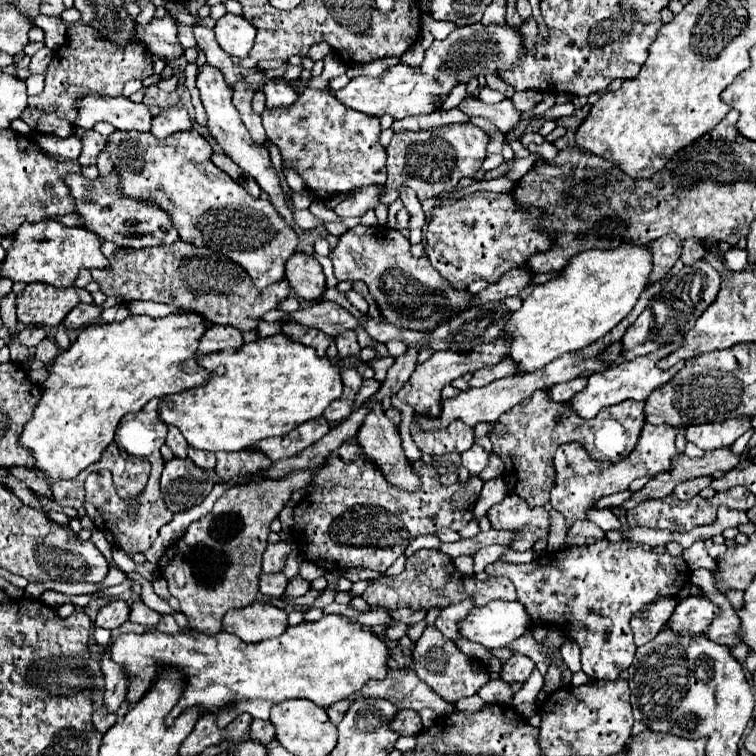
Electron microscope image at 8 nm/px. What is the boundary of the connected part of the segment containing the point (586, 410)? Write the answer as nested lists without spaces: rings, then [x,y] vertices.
[[[668,344],[668,346],[662,346],[660,350],[652,352],[652,354],[646,354],[646,356],[638,356],[630,362],[618,362],[618,366],[610,368],[610,370],[604,370],[604,372],[598,372],[598,374],[592,374],[588,378],[588,384],[586,388],[576,394],[570,404],[574,410],[578,410],[578,414],[582,414],[582,418],[594,418],[598,414],[598,410],[606,408],[606,406],[612,406],[612,404],[620,404],[622,400],[646,400],[656,388],[664,386],[670,378],[674,378],[674,374],[678,370],[660,370],[658,368],[658,362],[662,358],[666,358],[668,354],[672,354],[674,350],[678,350],[682,344]]]

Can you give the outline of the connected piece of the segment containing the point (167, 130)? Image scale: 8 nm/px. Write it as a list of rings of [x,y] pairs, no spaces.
[[[168,108],[154,116],[152,122],[152,134],[156,138],[166,138],[180,130],[192,130],[192,118],[184,108]]]

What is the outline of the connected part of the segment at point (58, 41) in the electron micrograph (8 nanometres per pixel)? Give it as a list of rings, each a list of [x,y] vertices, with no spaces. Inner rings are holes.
[[[36,16],[32,19],[36,27],[44,30],[44,42],[46,48],[56,50],[58,46],[62,46],[62,42],[66,40],[66,24],[62,22],[62,18],[54,18],[54,16]]]

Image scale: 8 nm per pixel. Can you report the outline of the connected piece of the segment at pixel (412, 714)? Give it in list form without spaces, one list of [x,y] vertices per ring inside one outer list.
[[[400,710],[392,722],[394,730],[402,736],[416,736],[422,732],[422,720],[416,710]]]

